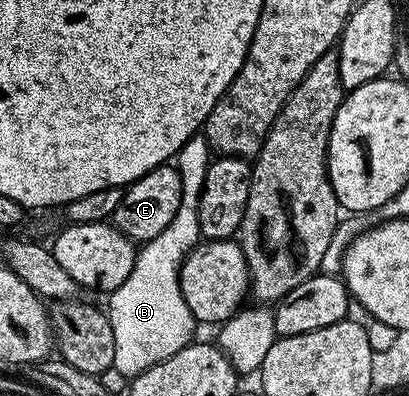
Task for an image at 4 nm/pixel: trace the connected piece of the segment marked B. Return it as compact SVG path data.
M204 136L192 137L177 152L175 167L183 183L183 195L175 219L137 249L131 275L108 294L107 312L111 331L115 331L113 368L130 379L177 354L194 340L194 319L181 290L181 265L185 256L202 240L199 223L200 195L211 162L211 150Z

